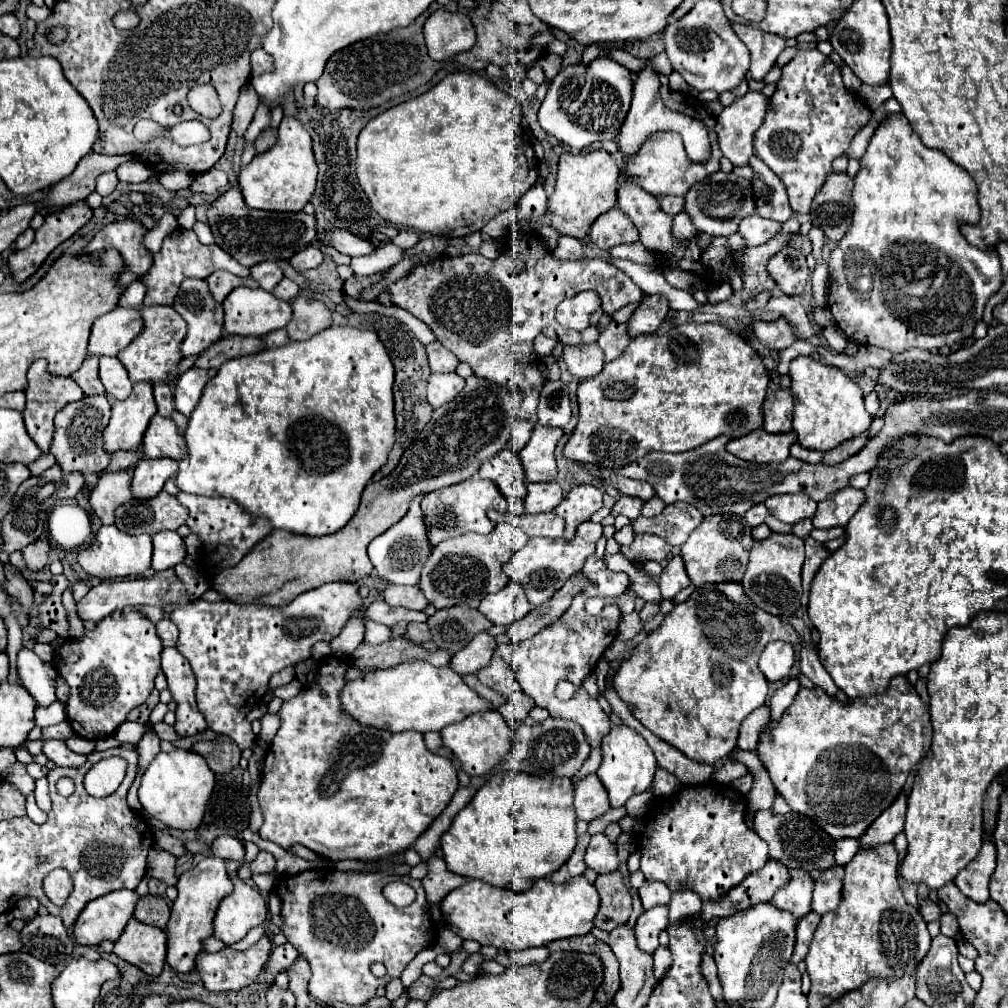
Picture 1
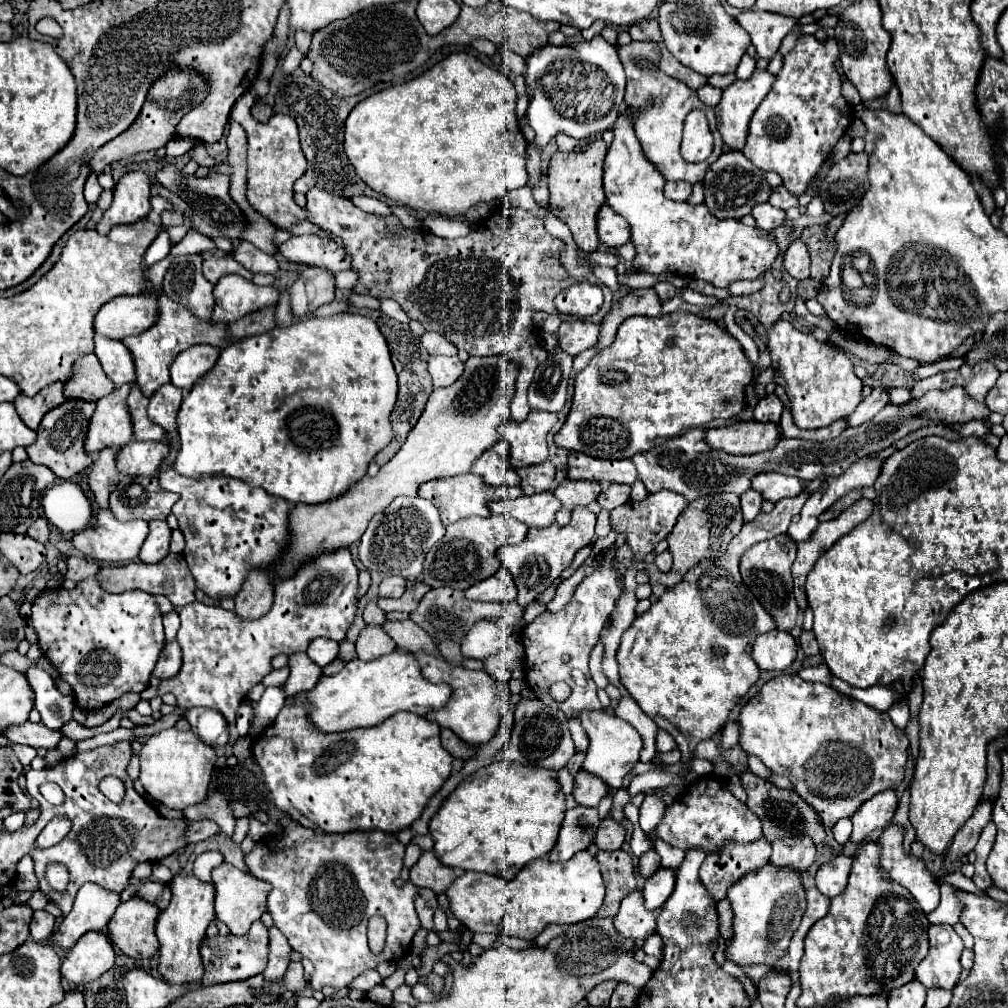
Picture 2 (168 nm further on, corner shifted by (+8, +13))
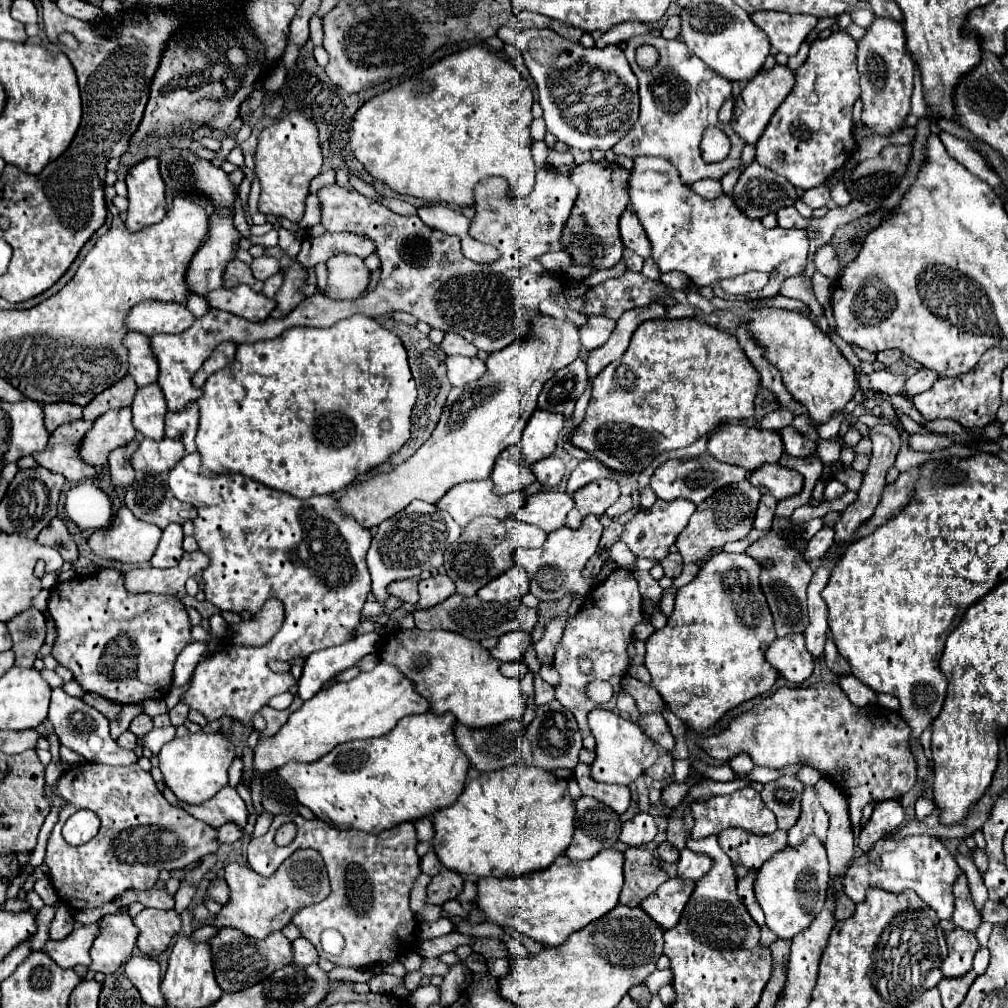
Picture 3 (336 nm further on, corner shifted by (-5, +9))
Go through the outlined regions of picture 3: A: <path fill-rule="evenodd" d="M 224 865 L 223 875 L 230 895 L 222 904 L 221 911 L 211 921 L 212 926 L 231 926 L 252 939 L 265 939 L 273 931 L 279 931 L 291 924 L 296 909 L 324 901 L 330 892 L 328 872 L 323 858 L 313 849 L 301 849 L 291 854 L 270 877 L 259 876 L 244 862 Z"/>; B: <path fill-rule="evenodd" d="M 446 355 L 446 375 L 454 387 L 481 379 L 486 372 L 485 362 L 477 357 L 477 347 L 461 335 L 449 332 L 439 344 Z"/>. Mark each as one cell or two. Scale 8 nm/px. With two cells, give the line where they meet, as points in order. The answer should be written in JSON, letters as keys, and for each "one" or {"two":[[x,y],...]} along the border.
{"A":"one","B":{"two":[[446,356],[451,354],[476,356]]}}

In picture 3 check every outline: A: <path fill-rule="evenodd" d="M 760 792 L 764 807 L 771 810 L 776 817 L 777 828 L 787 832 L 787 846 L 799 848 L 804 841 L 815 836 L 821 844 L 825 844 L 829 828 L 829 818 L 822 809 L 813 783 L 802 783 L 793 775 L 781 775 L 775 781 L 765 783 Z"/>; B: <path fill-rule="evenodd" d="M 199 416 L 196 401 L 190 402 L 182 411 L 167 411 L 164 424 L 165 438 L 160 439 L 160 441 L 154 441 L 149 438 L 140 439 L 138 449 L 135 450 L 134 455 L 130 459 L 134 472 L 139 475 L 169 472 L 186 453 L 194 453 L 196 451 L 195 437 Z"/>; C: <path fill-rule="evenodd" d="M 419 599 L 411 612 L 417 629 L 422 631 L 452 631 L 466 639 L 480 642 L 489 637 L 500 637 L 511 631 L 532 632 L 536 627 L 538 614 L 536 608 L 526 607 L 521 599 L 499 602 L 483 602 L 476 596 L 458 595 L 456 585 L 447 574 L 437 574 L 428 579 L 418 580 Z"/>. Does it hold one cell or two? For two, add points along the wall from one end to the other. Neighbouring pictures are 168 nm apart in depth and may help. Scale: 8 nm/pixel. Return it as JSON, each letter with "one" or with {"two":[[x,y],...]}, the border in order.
{"A":{"two":[[804,783],[800,800],[800,814],[787,832]]},"B":{"two":[[165,437],[176,438],[186,452]]},"C":{"two":[[455,592],[437,605],[426,609],[412,609]]}}

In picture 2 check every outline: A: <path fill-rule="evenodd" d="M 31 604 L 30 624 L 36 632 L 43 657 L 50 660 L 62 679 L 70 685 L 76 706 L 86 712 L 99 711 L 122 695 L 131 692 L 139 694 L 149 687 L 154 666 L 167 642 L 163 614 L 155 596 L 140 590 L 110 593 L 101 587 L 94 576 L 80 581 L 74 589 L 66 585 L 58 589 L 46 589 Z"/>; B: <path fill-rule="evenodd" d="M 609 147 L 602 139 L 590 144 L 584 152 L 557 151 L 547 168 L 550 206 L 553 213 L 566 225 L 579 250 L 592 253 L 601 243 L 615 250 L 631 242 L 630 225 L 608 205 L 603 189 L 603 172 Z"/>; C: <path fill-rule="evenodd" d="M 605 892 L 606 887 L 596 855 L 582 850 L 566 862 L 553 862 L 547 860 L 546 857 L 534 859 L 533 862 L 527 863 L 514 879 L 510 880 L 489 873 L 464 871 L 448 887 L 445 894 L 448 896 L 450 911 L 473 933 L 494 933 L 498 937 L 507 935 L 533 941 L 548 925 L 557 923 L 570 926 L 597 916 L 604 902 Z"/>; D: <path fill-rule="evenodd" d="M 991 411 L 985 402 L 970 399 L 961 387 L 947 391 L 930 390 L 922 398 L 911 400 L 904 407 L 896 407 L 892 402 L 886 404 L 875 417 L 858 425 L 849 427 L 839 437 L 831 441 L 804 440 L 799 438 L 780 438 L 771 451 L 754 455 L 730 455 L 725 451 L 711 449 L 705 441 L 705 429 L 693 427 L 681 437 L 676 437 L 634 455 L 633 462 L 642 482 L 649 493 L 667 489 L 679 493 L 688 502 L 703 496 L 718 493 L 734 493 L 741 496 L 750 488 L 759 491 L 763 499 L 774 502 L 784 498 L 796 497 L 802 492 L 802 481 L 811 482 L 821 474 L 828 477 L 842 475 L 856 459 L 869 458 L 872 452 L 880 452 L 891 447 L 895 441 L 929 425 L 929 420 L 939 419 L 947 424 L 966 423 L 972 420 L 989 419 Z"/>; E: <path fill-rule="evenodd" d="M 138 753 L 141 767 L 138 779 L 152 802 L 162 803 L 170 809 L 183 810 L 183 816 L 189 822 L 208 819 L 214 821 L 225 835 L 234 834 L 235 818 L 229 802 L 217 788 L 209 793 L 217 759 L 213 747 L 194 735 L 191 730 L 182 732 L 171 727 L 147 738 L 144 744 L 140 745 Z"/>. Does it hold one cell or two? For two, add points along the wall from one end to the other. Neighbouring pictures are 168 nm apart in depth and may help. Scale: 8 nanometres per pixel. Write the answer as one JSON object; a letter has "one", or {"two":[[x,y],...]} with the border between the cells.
{"A":"one","B":{"two":[[607,202],[599,209],[596,216],[597,237],[600,240]]},"C":"one","D":{"two":[[801,481],[793,475],[775,471],[763,471],[750,481],[751,487]]},"E":{"two":[[209,793],[200,802],[189,804],[182,809]]}}

